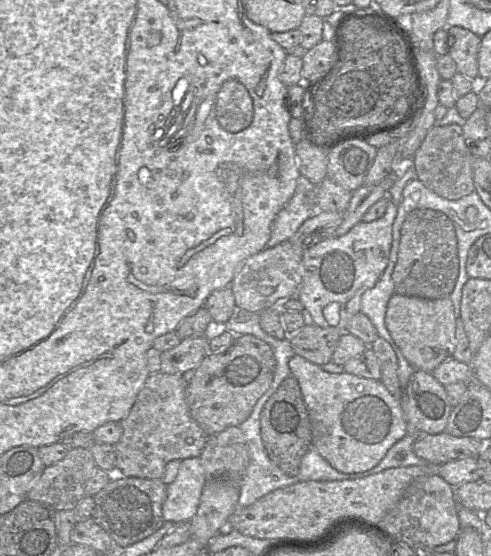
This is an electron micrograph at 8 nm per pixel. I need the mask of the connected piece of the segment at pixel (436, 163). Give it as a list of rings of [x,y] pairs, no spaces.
[[[435,125],[427,133],[413,158],[416,178],[438,196],[447,200],[458,200],[475,191],[472,171],[474,158],[465,143],[461,126]]]

